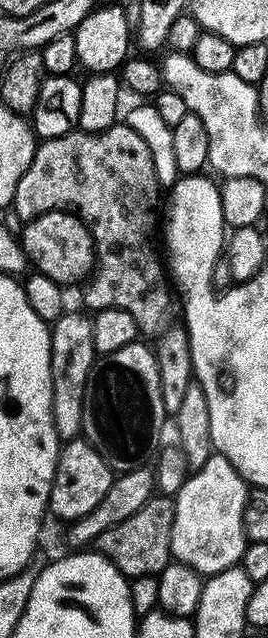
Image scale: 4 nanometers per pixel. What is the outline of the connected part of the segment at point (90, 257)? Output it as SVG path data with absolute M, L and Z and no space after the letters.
M51 210L37 218L27 219L18 237L20 247L24 249L24 255L28 257L29 263L39 273L56 283L80 281L83 283L96 266L96 246L92 243L88 225L69 210Z

